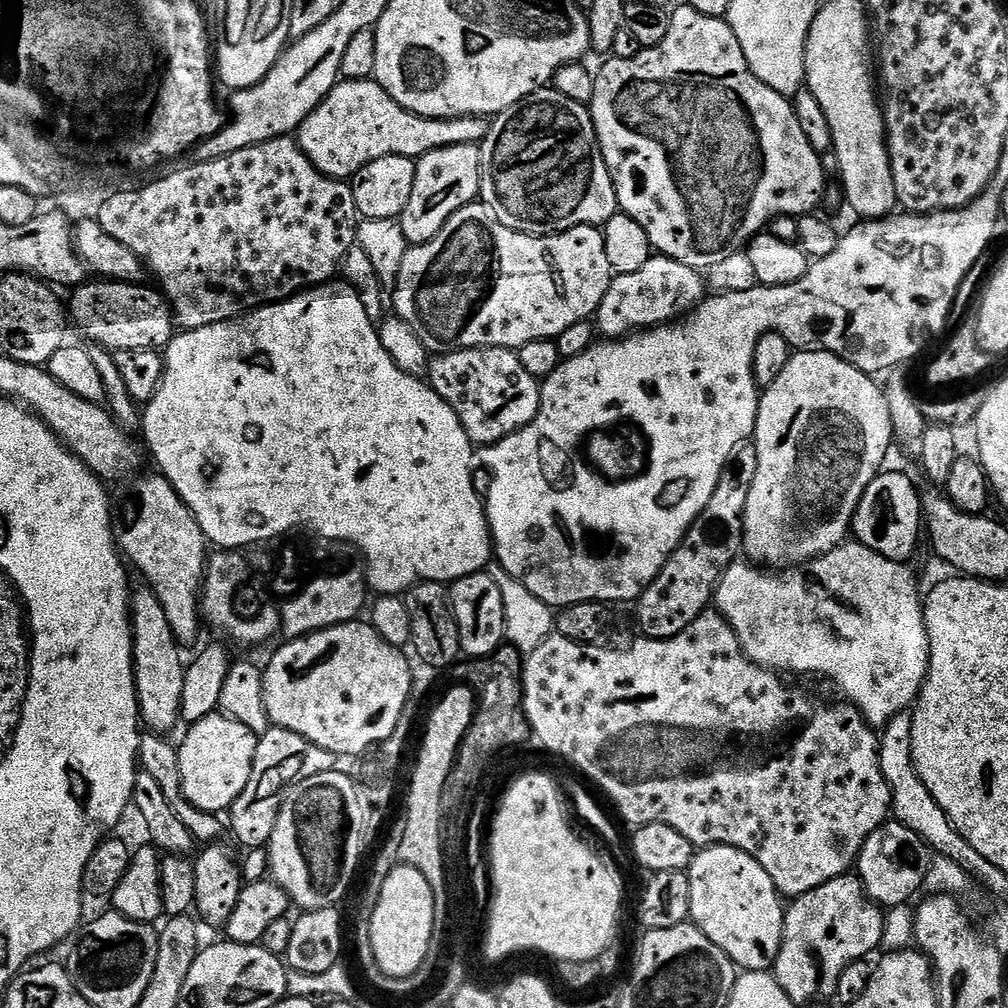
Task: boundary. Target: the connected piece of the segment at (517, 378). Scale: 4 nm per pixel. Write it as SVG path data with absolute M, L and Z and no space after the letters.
M467 348L457 352L441 352L431 357L427 383L458 414L462 426L473 445L497 444L502 438L522 430L534 422L540 410L541 381L522 367L519 355L511 348Z

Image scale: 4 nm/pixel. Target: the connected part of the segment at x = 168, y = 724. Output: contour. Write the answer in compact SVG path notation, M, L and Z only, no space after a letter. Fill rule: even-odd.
M138 587L132 594L132 644L136 666L136 697L140 703L140 719L149 729L161 734L172 734L181 723L182 682L186 660L180 657L182 645L176 641L174 630L166 618L166 610L152 589Z

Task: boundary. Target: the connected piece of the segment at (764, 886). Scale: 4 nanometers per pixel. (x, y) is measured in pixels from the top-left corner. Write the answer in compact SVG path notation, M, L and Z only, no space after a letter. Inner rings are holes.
M725 844L701 848L687 870L690 920L732 959L737 969L766 972L775 965L784 933L785 905L770 874L742 850ZM780 903L782 903L780 905Z

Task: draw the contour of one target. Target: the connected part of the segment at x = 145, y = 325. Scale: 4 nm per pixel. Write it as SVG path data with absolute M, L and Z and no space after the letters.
M103 278L97 279L95 281L97 284L92 284L93 282L85 282L80 285L79 288L75 289L71 293L72 304L70 300L70 320L73 325L76 324L89 336L93 341L93 345L99 346L101 348L106 348L111 350L113 353L119 354L122 352L137 352L138 350L164 350L167 349L168 343L172 341L173 336L177 335L178 325L176 322L176 317L172 314L172 306L164 298L164 293L157 290L155 287L148 288L144 284L121 284L118 280L105 280Z

